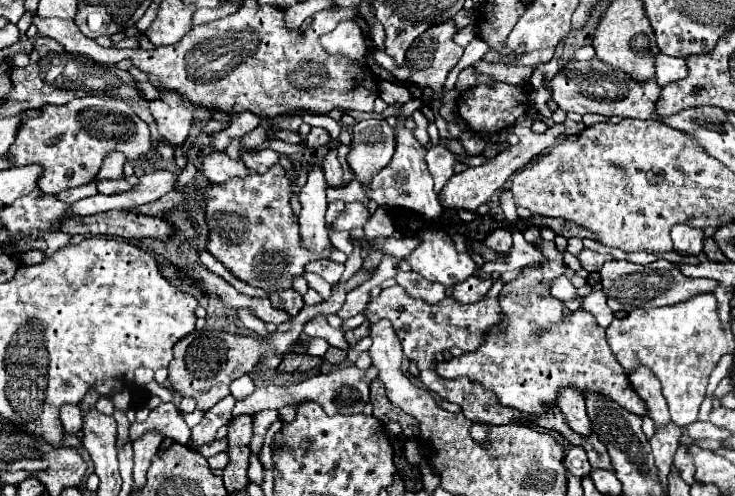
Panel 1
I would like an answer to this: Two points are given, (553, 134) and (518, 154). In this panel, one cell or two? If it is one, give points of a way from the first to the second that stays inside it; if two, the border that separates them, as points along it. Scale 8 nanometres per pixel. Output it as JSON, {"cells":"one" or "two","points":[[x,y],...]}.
{"cells":"one","points":[[536,146]]}

